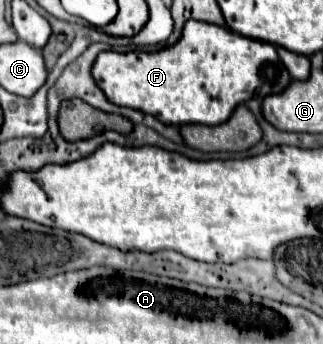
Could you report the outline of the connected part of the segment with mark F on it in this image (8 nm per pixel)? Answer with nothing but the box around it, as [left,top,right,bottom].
[91,20,289,124]

